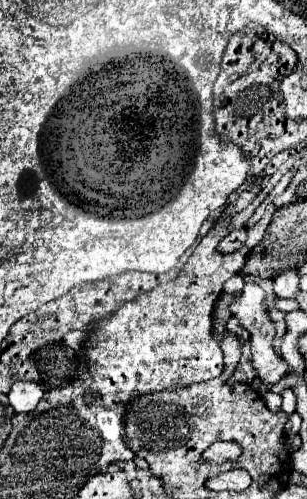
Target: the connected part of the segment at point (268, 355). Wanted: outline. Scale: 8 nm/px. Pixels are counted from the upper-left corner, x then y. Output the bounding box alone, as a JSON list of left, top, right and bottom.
[230,284,288,384]

